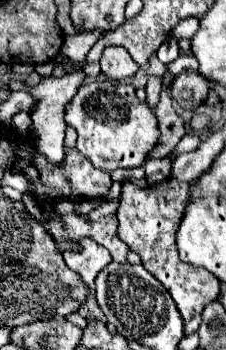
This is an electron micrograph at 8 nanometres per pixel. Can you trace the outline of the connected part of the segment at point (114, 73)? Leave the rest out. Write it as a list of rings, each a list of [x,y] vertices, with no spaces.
[[[106,47],[100,65],[102,73],[114,81],[130,79],[138,71],[138,65],[130,57],[130,53],[124,51],[124,47]]]

